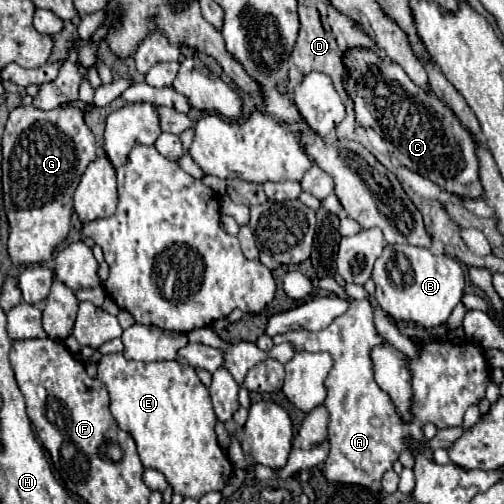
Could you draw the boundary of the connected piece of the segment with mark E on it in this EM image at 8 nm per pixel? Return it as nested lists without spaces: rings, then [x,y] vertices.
[[[104,354],[98,362],[98,380],[104,382],[110,394],[110,412],[118,426],[132,434],[140,460],[146,468],[160,470],[174,492],[184,498],[198,500],[206,492],[220,492],[232,474],[232,464],[224,450],[218,446],[214,434],[216,414],[208,398],[208,388],[200,382],[194,368],[182,362],[136,362],[126,360],[122,354]]]

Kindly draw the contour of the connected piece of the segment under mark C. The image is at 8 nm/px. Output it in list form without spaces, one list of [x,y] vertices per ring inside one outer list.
[[[356,46],[356,50],[348,50],[348,54],[344,54],[344,68],[344,90],[354,102],[356,122],[376,130],[402,166],[424,174],[424,178],[462,200],[484,196],[476,142],[444,100],[428,90],[420,90],[420,86],[404,74],[402,66],[388,62],[388,58],[382,58],[370,48],[360,50],[360,46]]]

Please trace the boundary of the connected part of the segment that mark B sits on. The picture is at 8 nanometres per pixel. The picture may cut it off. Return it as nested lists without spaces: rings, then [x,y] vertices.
[[[408,244],[386,246],[374,264],[372,278],[376,282],[376,300],[386,314],[396,320],[416,322],[426,330],[444,324],[464,292],[464,270],[458,260],[446,254],[434,256],[428,248]]]

